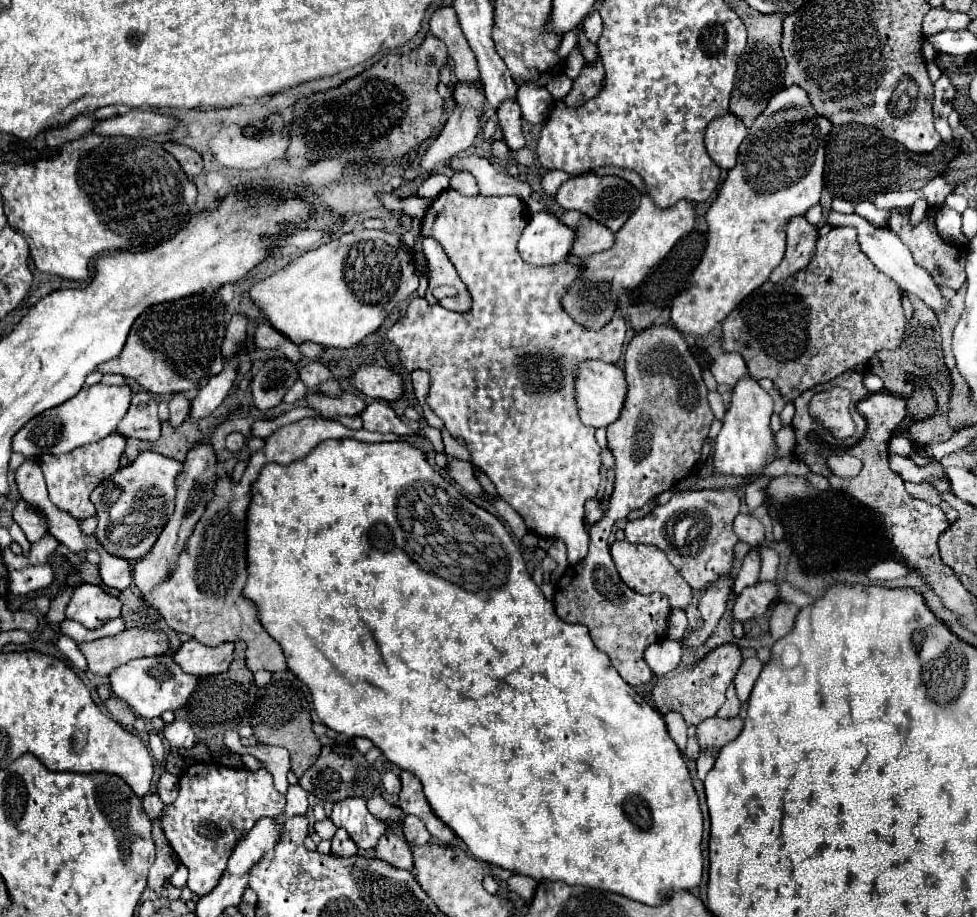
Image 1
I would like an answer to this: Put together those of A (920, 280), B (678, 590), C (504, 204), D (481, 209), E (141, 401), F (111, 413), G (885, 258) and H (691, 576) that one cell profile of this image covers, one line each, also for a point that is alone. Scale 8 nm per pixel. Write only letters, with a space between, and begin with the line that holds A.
A G
B
C D
E
F
H

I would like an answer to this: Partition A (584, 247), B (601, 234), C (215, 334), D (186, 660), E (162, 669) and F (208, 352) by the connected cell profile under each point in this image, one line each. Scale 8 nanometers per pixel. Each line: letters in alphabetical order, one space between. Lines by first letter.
A B
C F
D
E

